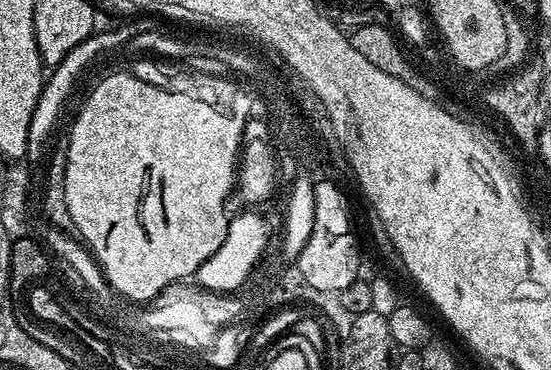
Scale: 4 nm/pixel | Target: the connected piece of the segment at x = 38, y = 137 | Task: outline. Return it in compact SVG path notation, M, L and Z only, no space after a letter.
M149 16L127 22L113 30L96 31L90 37L82 41L77 47L66 54L65 60L58 63L44 81L42 92L38 96L38 102L30 118L29 136L27 137L27 154L36 154L38 158L44 157L46 148L45 142L48 140L51 130L76 82L77 76L95 59L99 54L117 48L128 42L132 43L139 34L154 32L158 29L156 22Z

